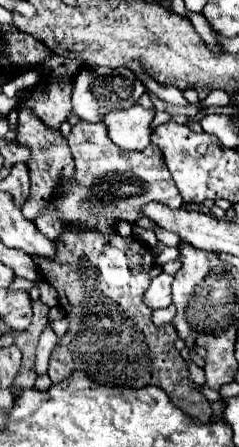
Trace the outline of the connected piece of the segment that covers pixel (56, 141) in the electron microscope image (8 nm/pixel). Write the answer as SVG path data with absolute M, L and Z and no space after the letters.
M27 108L19 112L17 140L21 140L21 144L25 144L31 150L31 160L27 162L31 172L31 196L23 204L23 212L25 216L33 218L37 216L37 212L41 212L41 208L45 208L45 200L49 200L49 196L57 192L57 184L61 180L73 180L73 158L69 156L69 146L65 144L65 138L61 136L61 132L41 124L41 120Z

